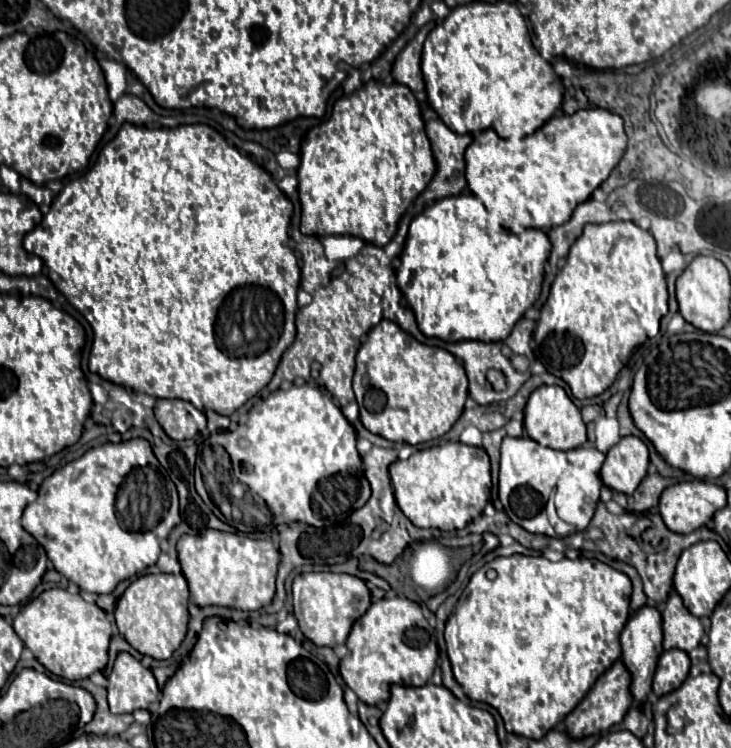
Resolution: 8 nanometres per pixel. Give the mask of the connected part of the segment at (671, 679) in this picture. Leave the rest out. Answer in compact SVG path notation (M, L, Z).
M663 651L653 677L653 693L657 697L675 691L689 675L689 657L685 651Z

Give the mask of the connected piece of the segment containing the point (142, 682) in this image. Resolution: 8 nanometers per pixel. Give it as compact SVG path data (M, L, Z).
M119 653L109 675L107 695L113 713L133 713L135 709L149 709L159 697L159 687L153 673L133 655Z

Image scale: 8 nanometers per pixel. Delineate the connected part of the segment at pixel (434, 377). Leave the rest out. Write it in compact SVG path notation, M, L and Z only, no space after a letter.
M381 321L357 353L353 391L365 429L389 441L417 445L445 435L459 419L467 399L467 375L449 351L423 345L393 321Z

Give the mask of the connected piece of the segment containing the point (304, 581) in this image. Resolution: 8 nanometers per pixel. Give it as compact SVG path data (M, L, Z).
M308 572L295 577L292 584L293 615L303 635L317 647L335 647L347 641L353 623L369 609L371 593L365 583L346 573Z

